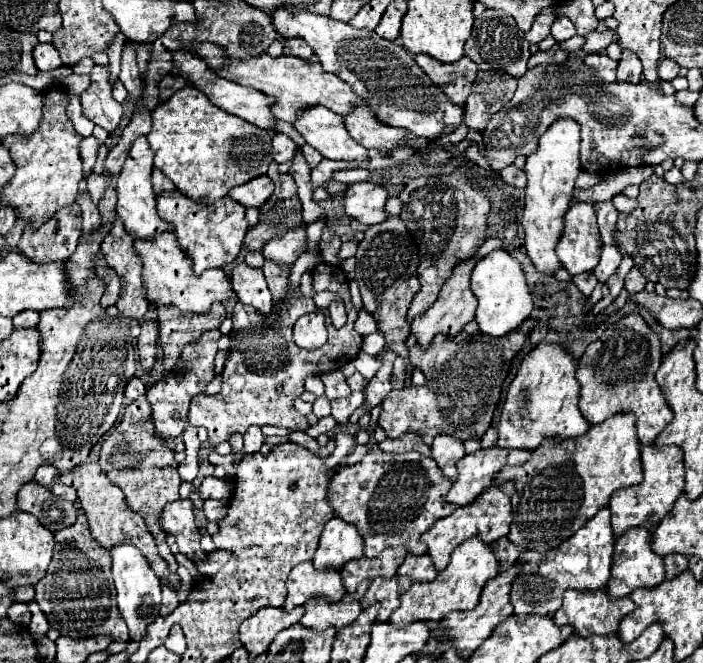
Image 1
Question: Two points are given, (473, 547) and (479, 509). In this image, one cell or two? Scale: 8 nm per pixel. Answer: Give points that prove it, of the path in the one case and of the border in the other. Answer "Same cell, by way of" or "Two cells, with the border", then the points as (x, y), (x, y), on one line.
Two cells, with the border (442, 571), (450, 563), (452, 552), (456, 549), (456, 546), (459, 546), (464, 540), (471, 538), (473, 535), (480, 535), (484, 542), (493, 544)

